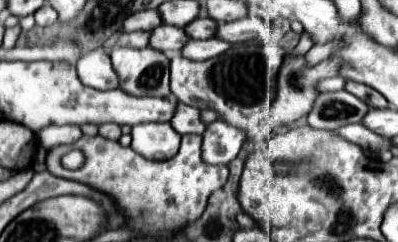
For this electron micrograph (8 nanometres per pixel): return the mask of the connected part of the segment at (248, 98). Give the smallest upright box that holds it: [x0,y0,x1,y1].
[171,44,277,142]

